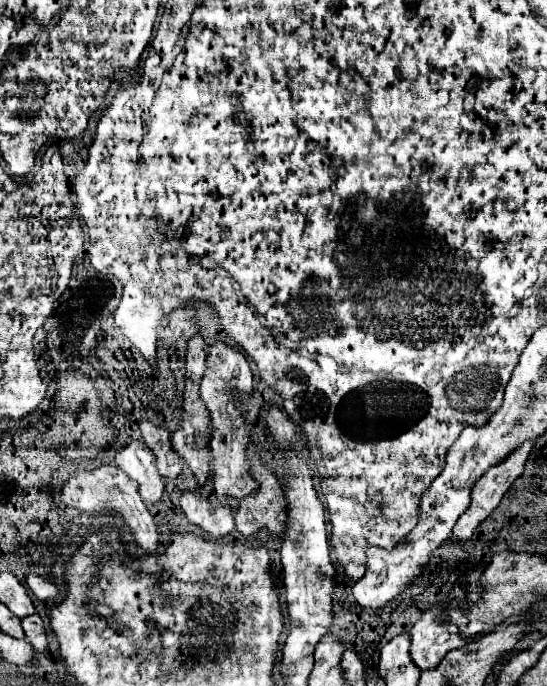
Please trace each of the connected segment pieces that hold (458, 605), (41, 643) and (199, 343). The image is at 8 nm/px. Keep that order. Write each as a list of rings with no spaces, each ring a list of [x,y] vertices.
[[[454,598],[454,600],[448,600],[446,606],[438,604],[438,606],[426,610],[420,616],[420,620],[412,626],[412,630],[410,630],[410,634],[412,634],[410,654],[420,670],[436,668],[442,662],[444,654],[448,654],[448,650],[460,648],[460,646],[464,646],[464,642],[468,642],[468,638],[464,638],[464,634],[460,634],[460,630],[464,630],[464,622],[468,622],[468,616],[464,614],[464,610],[468,610],[468,600]]]
[[[38,614],[26,616],[22,620],[22,628],[24,628],[26,640],[32,644],[32,648],[36,652],[44,652],[46,646],[48,646],[48,638],[46,638],[46,632],[44,632],[44,626],[42,626],[42,618]]]
[[[194,334],[188,340],[188,350],[186,350],[186,376],[195,376],[200,380],[206,370],[205,361],[206,342],[200,334]]]

